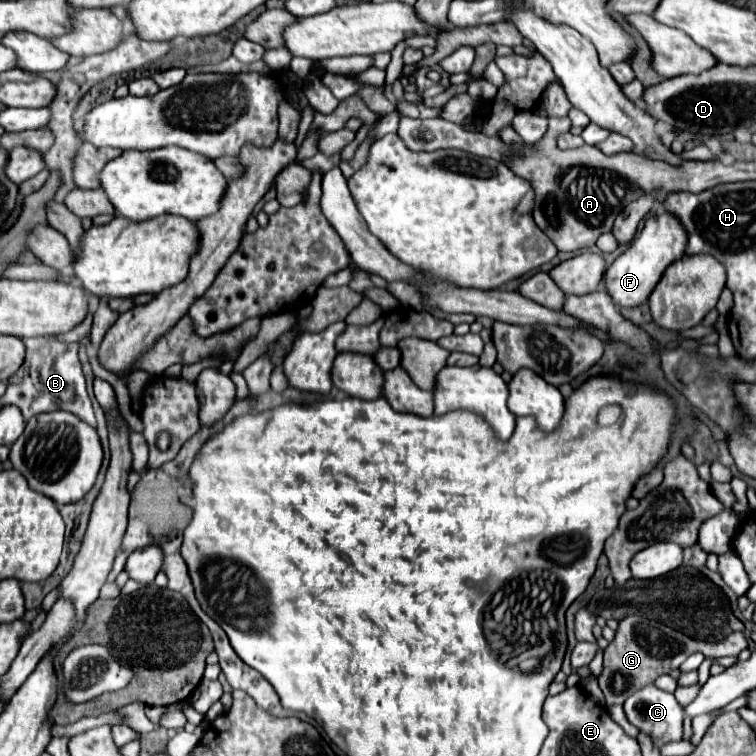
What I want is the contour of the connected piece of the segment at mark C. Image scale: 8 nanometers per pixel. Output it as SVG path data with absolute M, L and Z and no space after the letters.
M654 683L632 693L624 703L624 711L628 721L646 731L658 747L666 741L682 739L682 705L672 693L658 689Z

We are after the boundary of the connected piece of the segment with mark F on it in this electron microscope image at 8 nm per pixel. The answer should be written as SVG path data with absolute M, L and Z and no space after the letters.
M658 213L650 217L638 237L634 237L630 249L624 251L604 273L604 287L612 301L618 307L638 307L646 303L666 267L684 257L686 241L686 231L682 223L676 221L676 217L672 217L670 213Z

